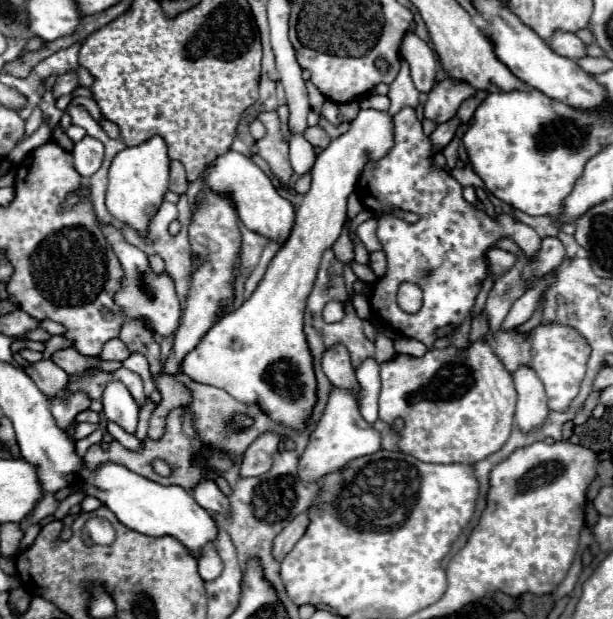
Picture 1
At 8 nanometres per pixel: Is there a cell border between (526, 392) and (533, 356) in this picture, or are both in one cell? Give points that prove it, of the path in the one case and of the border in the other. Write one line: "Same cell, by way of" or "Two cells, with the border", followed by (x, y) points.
Two cells, with the border (512, 374), (519, 367), (527, 366), (533, 369), (545, 386), (548, 397), (547, 405), (550, 411)

